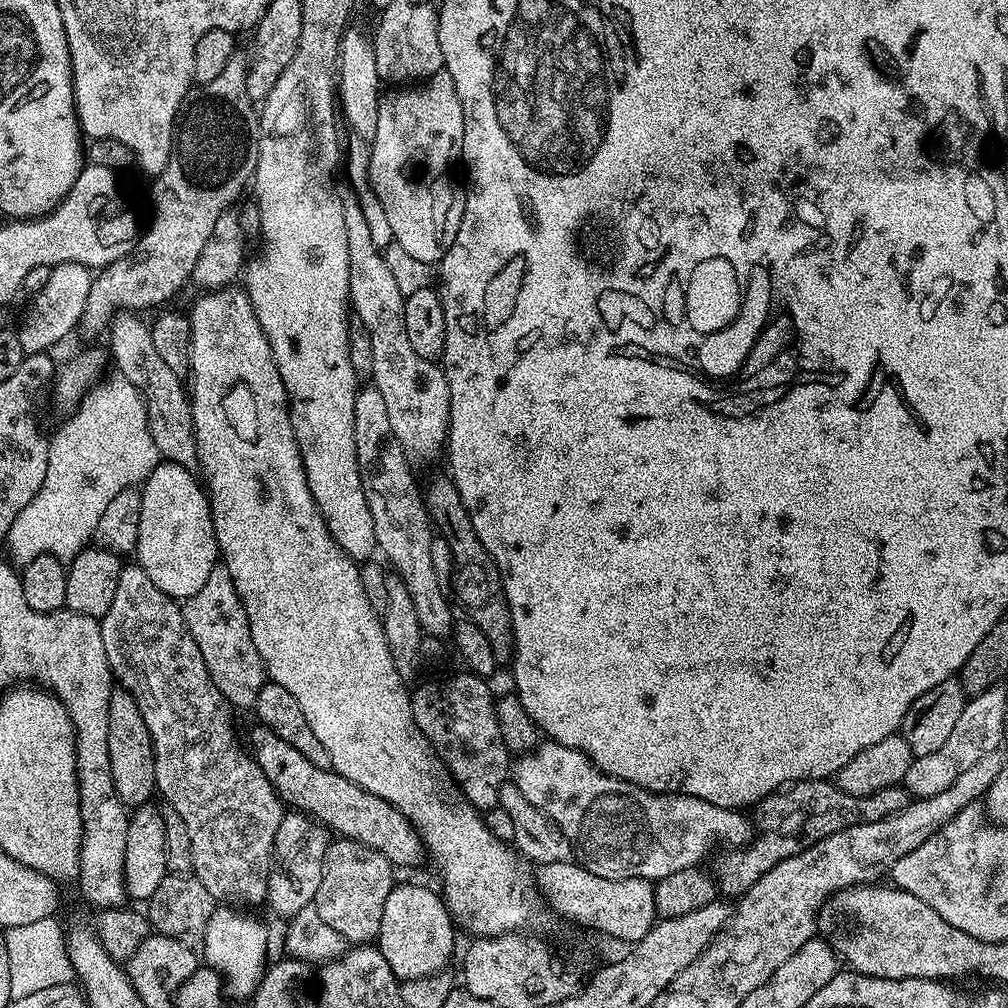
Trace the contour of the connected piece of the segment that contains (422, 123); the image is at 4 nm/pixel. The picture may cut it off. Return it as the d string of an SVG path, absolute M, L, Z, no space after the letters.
M446 70L435 72L426 80L401 87L393 96L385 95L378 110L378 134L370 142L372 157L368 178L376 196L390 218L393 241L401 244L413 258L433 266L450 250L464 217L465 197L462 184L456 181L456 160L462 156L464 111L454 86L454 78Z

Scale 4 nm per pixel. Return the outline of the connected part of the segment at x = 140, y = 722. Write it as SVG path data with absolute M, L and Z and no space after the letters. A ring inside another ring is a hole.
M122 686L113 691L110 698L110 734L106 734L110 746L110 774L114 778L114 790L125 809L135 810L147 804L157 791L154 770L154 746L150 730L136 705L136 699Z

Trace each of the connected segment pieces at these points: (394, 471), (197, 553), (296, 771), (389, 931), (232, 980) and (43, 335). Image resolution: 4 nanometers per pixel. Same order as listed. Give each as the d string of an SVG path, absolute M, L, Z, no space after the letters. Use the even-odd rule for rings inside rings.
M375 386L367 387L361 387L357 391L354 402L354 446L360 481L366 494L370 518L374 522L376 548L384 551L385 558L394 566L393 571L406 583L406 588L414 601L421 631L429 637L446 638L446 635L449 637L453 631L454 615L452 616L452 610L446 600L445 589L438 582L434 558L430 555L434 525L424 509L421 485L419 483L416 485L416 480L412 477L413 465L394 434L394 426L390 426L390 413L386 410L386 401L382 399L382 394Z
M161 462L148 479L143 481L140 497L142 498L142 518L138 522L138 542L134 553L140 568L146 570L150 582L162 590L162 594L172 597L177 602L186 602L210 578L210 570L214 567L218 549L216 547L216 531L212 525L212 505L207 495L202 494L202 484L192 477L193 473L177 464Z
M263 726L257 729L252 736L251 755L266 778L276 787L277 796L289 809L323 824L333 833L340 832L336 834L341 837L357 840L367 848L378 850L393 866L400 867L401 864L408 868L420 859L425 859L426 849L420 833L390 802L351 784L335 770L314 766L314 762L302 758L302 754L298 754L290 742L282 742L282 738L278 738L278 734L270 729Z
M397 883L390 890L390 898L386 898L386 906L382 910L382 926L378 937L380 952L390 962L390 970L401 982L431 978L445 971L448 959L452 956L452 947L455 946L456 932L454 917L444 902L443 895L432 888L423 888L420 884Z
M232 906L217 907L216 912L210 918L210 922L206 926L206 934L202 941L202 949L204 948L204 956L207 967L215 972L219 972L229 993L232 992L236 996L251 997L259 988L261 979L266 971L268 960L268 932L256 920L251 920L248 916L243 916L243 911L237 910Z
M63 263L52 268L50 282L46 282L46 286L35 293L33 300L36 301L33 302L28 317L18 327L25 353L48 352L59 340L64 340L71 332L77 331L93 279L93 273L84 264Z

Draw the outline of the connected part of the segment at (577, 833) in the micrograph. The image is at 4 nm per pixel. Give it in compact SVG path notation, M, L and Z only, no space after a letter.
M544 742L535 749L534 754L521 755L517 760L520 761L517 764L515 761L514 764L514 782L518 786L518 790L522 790L522 794L526 794L526 798L530 802L534 802L534 806L541 808L548 815L548 819L553 820L559 826L564 837L572 843L575 855L583 861L591 872L599 876L605 876L611 880L621 880L622 878L634 878L638 876L642 880L655 882L666 878L670 874L674 874L678 870L686 870L687 868L699 865L701 863L699 860L707 854L708 848L714 847L719 840L724 844L732 844L728 846L740 846L749 839L748 828L750 832L750 820L749 817L747 820L741 811L735 808L719 808L710 802L699 800L696 796L660 795L654 792L648 792L645 788L639 788L636 784L620 780L617 776L607 776L583 752L579 752L577 748L567 748L555 742Z

